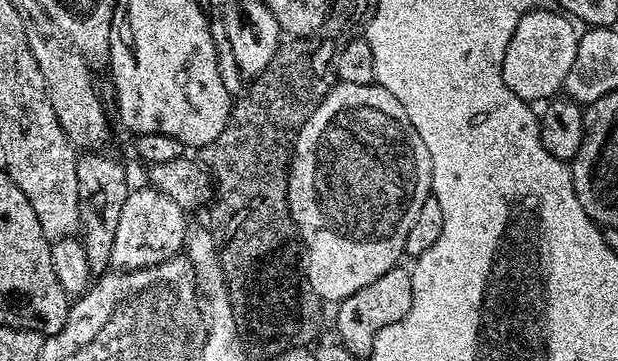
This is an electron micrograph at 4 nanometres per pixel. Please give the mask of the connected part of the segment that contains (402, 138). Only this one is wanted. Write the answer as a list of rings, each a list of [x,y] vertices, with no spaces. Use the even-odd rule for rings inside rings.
[[[335,82],[334,88],[326,95],[326,100],[308,117],[308,121],[298,131],[298,140],[294,143],[294,153],[290,157],[290,176],[288,177],[288,205],[291,220],[296,228],[296,234],[302,240],[305,248],[306,277],[311,289],[323,301],[341,301],[352,297],[356,289],[364,289],[364,285],[372,285],[376,277],[384,277],[388,269],[399,266],[406,250],[408,229],[412,229],[416,217],[423,207],[424,201],[431,198],[432,192],[432,161],[428,157],[428,149],[424,149],[424,141],[420,133],[408,121],[408,113],[404,113],[404,105],[388,93],[388,89],[374,83],[368,85],[352,85],[351,83]]]

